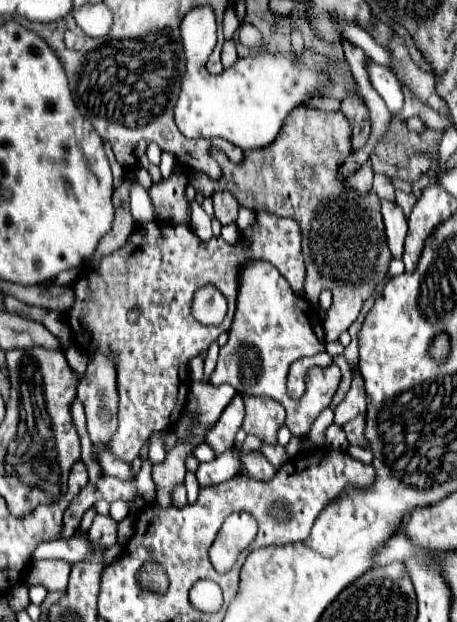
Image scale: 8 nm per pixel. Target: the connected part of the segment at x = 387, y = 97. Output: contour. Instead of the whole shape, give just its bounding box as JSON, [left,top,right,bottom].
[365,59,403,115]

